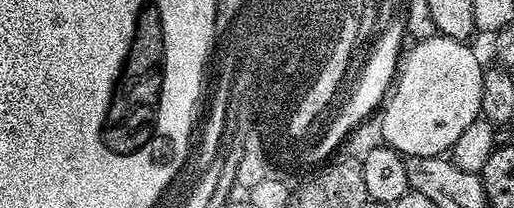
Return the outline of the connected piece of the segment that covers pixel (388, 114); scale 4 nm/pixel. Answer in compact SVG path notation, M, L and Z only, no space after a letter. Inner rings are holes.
M436 34L431 39L420 39L414 46L411 52L407 51L402 56L393 90L382 108L383 120L379 123L380 129L383 130L382 142L404 157L442 156L450 152L457 137L461 137L461 133L465 133L465 129L469 129L469 125L473 125L473 121L480 118L483 110L481 89L485 67L484 64L479 64L478 57L467 48L466 42L448 39L446 35Z

